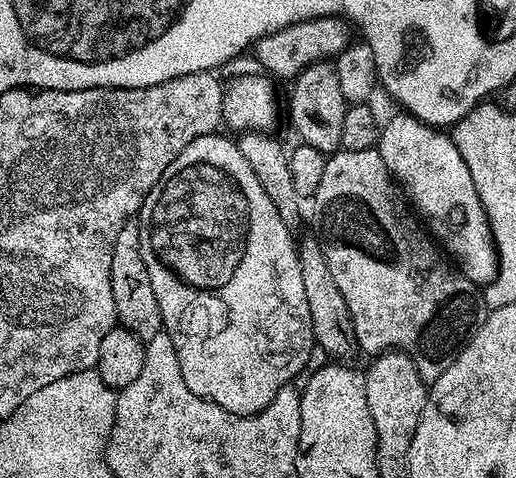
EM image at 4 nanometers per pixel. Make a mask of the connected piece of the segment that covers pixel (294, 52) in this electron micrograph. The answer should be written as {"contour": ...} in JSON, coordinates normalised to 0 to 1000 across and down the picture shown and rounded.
{"contour":[[[616,33],[591,46],[576,46],[568,54],[552,54],[552,63],[537,63],[529,71],[514,71],[490,96],[490,115],[504,144],[527,163],[570,169],[601,134],[618,126],[647,128],[651,117],[684,90],[684,59],[663,33]]]}

